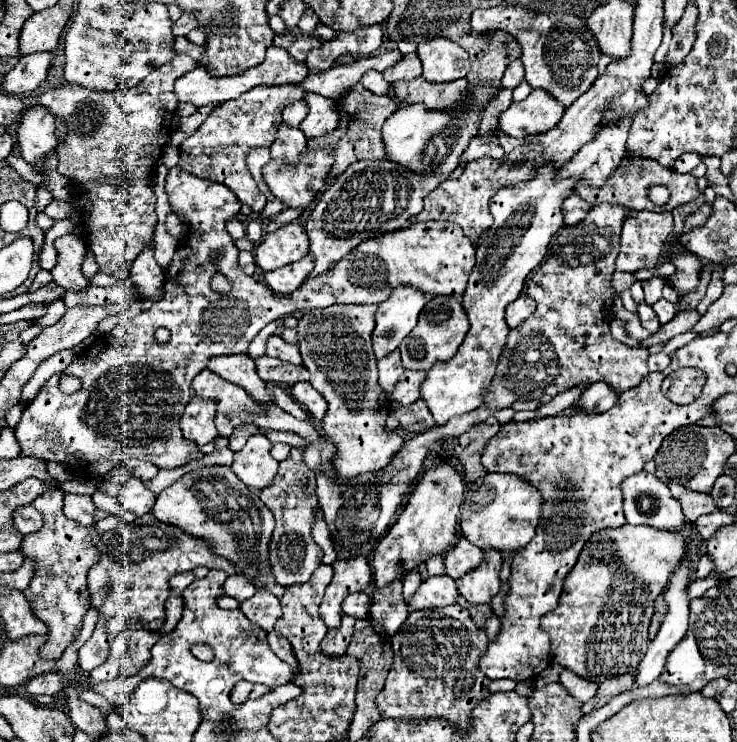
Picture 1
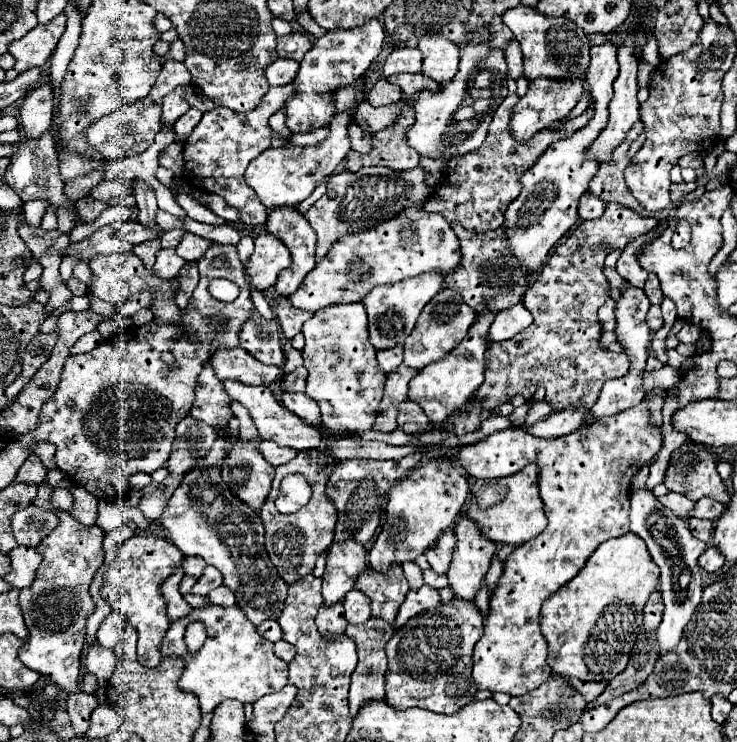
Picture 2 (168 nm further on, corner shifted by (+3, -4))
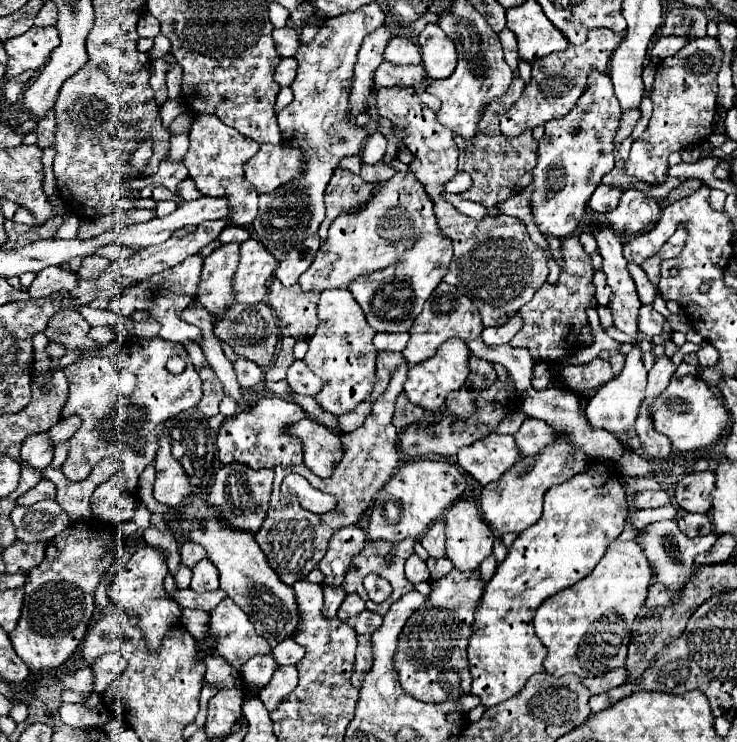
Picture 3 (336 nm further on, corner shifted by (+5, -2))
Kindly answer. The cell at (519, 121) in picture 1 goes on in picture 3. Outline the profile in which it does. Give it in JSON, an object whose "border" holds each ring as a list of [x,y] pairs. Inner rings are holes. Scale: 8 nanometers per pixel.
{"border":[[[607,28],[589,30],[587,42],[581,46],[569,46],[565,52],[549,54],[547,58],[539,58],[533,62],[533,76],[531,82],[525,86],[521,98],[503,114],[501,118],[501,132],[507,136],[519,136],[527,128],[543,126],[551,118],[561,118],[569,114],[587,88],[587,76],[591,70],[609,70],[609,60],[613,52],[623,42],[625,34],[617,34]]]}

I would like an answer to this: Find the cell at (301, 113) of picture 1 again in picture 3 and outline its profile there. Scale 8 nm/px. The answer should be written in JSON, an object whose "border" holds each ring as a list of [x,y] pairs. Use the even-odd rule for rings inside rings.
{"border":[[[371,2],[355,12],[329,18],[317,32],[315,40],[299,46],[299,54],[295,54],[299,62],[297,78],[291,84],[295,98],[283,112],[277,114],[277,120],[283,134],[283,144],[303,150],[303,178],[299,178],[299,182],[279,186],[275,194],[259,194],[259,212],[251,224],[253,238],[275,256],[275,276],[283,282],[283,286],[293,286],[299,280],[299,276],[311,266],[315,252],[321,246],[317,230],[319,222],[325,218],[323,192],[337,164],[347,156],[359,154],[365,146],[363,142],[369,138],[369,132],[355,126],[349,118],[349,92],[357,50],[363,38],[383,26],[383,22],[385,12],[377,2]]]}

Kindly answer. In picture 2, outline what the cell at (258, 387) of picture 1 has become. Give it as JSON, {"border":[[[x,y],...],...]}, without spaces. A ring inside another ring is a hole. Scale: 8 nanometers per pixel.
{"border":[[[227,380],[227,382],[223,382],[223,386],[233,400],[241,402],[249,410],[249,414],[259,430],[259,436],[263,440],[273,440],[279,446],[289,446],[295,450],[313,450],[319,446],[321,432],[315,426],[301,422],[295,414],[287,412],[287,408],[275,400],[275,396],[269,388],[255,388],[255,386],[247,386],[247,384],[237,384],[237,380]]]}

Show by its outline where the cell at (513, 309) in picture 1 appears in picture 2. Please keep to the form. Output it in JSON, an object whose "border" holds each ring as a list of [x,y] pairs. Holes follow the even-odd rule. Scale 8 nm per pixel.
{"border":[[[515,304],[513,308],[507,308],[505,312],[499,312],[489,328],[489,340],[491,342],[501,342],[509,340],[527,326],[531,326],[533,314],[527,312],[523,304]]]}

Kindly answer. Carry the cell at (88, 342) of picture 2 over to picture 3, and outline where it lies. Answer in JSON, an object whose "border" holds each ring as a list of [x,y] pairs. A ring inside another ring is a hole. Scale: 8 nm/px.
{"border":[[[95,326],[95,328],[89,330],[89,338],[93,338],[93,340],[97,340],[99,344],[107,346],[107,344],[115,338],[115,330],[113,330],[111,326]]]}

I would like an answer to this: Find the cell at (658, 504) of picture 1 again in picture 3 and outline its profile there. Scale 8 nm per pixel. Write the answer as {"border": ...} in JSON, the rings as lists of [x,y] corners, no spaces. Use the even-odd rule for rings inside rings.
{"border":[[[663,520],[663,522],[655,522],[649,524],[643,532],[643,536],[639,536],[639,544],[647,556],[647,560],[653,564],[653,570],[657,574],[657,580],[663,582],[667,586],[667,590],[677,596],[683,588],[683,584],[687,584],[687,580],[693,576],[695,572],[695,564],[693,558],[699,552],[707,552],[715,542],[717,536],[715,534],[707,534],[707,536],[697,536],[697,538],[687,538],[675,520]]]}

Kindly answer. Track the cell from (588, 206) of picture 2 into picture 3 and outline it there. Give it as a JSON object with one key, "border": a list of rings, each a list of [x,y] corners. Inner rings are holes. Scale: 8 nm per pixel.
{"border":[[[597,186],[597,190],[593,192],[591,200],[589,200],[589,208],[597,214],[603,214],[603,212],[609,212],[609,210],[615,210],[615,206],[619,204],[619,198],[621,198],[623,190],[615,188],[615,186]]]}

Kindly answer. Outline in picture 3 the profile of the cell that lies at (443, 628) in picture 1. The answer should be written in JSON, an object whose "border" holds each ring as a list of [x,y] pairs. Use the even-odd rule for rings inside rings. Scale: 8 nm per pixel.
{"border":[[[451,570],[447,576],[431,582],[427,602],[423,602],[423,606],[403,626],[395,654],[395,670],[403,690],[417,700],[445,702],[459,700],[469,694],[471,674],[467,662],[467,642],[483,586],[479,570],[475,570],[475,574]]]}

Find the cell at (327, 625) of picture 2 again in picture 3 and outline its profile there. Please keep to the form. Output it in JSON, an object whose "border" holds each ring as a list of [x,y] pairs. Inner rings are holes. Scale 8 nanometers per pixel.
{"border":[[[323,586],[323,592],[325,592],[323,614],[325,614],[327,618],[335,618],[341,602],[343,602],[345,596],[347,596],[347,592],[345,592],[341,586],[339,586],[339,588],[335,588],[335,586]]]}

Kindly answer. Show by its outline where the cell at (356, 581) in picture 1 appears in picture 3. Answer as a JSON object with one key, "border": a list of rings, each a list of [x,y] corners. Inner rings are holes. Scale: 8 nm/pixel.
{"border":[[[351,524],[347,528],[339,528],[329,542],[329,550],[319,562],[319,570],[325,574],[327,586],[341,586],[345,572],[349,568],[349,562],[355,554],[361,552],[365,546],[367,534],[357,524]]]}

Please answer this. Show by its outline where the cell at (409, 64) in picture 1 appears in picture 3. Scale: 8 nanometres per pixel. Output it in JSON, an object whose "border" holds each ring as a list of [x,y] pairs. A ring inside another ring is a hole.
{"border":[[[395,36],[389,40],[385,48],[385,60],[393,64],[421,64],[419,46],[403,36]]]}

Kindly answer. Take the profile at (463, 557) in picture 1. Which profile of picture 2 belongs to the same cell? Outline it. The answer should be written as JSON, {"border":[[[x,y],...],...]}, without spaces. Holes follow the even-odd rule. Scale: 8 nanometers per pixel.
{"border":[[[445,532],[443,536],[439,536],[437,544],[425,552],[425,556],[427,556],[431,568],[433,568],[437,574],[445,574],[445,572],[447,572],[455,544],[457,544],[455,534],[453,534],[453,532],[449,532],[449,534]]]}

